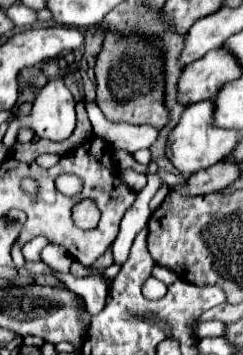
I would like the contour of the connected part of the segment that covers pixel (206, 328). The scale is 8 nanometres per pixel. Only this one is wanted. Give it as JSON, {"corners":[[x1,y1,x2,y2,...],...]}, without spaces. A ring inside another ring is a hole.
{"corners":[[213,320,199,322,197,324,197,335,200,339,205,337,220,337,225,334,225,324,221,321]]}

